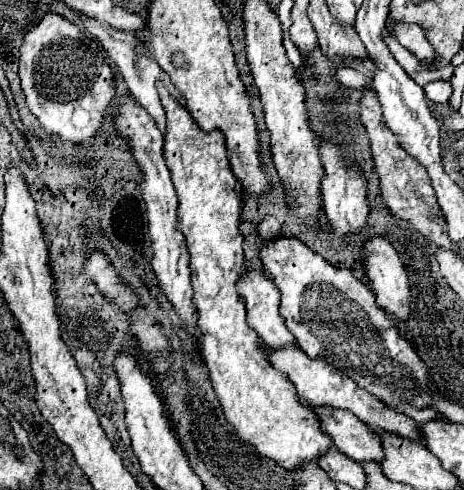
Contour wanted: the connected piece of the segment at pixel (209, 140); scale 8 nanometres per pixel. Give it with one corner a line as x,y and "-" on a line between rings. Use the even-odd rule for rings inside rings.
159,84
161,102
167,114
167,130
165,130
165,162
171,170
171,178
175,184
175,192
179,198
179,230
185,234
187,248
191,254
191,286
193,286
193,304
197,306
197,326
203,336
203,356
209,368
209,376
213,382
213,388
217,392
219,402
223,404
225,418
233,428
239,432
239,438
243,442
249,442
255,446
261,454
277,462
285,470
295,470
301,464
317,462
321,454
327,454
331,450
333,440
329,434
321,430
319,418
315,410
307,404
303,404
297,398
295,386
287,380
287,376
277,370
267,360
267,346
259,344
259,336
253,328
247,326
245,320
245,304
241,296
237,294
237,280
247,272
247,262
243,254
243,234
239,230
239,196
235,192
237,178
231,170
225,138
221,132
203,132
197,122
191,118
189,110
185,110
169,92

